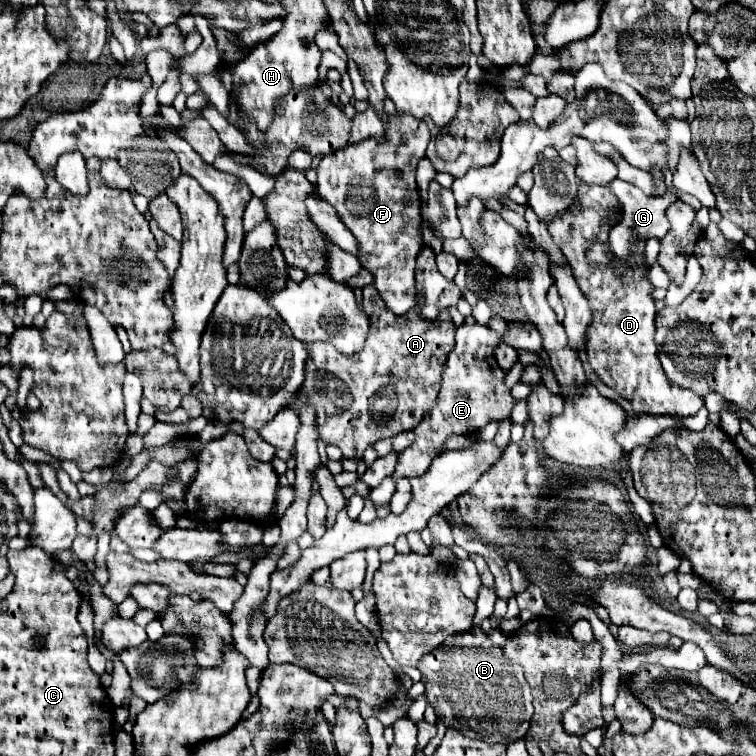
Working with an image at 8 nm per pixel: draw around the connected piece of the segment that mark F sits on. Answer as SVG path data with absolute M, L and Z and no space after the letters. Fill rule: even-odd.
M409 114L391 115L384 138L385 142L367 138L357 144L347 144L343 150L335 150L335 154L323 156L317 166L315 184L319 196L323 196L339 212L345 226L353 230L353 236L359 242L361 266L375 276L373 286L387 308L401 316L415 308L415 258L423 248L415 168L419 158L425 156L429 128L425 122Z

